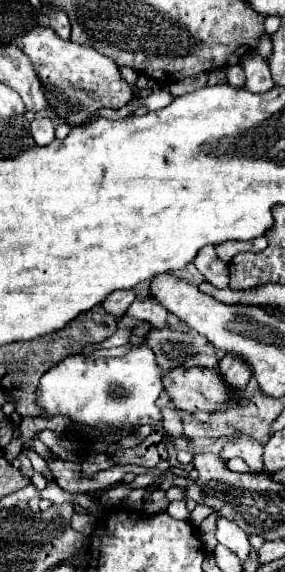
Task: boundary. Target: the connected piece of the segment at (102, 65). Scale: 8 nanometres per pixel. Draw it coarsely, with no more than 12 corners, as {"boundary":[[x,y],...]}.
{"boundary":[[22,35],[38,77],[58,93],[54,111],[82,125],[100,107],[124,107],[130,87],[110,57],[60,39]]}

